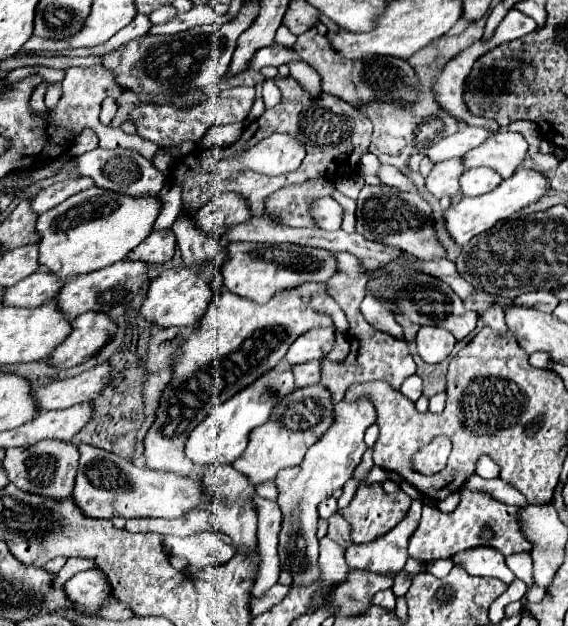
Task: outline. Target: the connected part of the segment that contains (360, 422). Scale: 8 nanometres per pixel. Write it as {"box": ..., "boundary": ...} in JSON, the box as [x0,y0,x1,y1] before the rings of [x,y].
{"box":[276,396,376,586],"boundary":[[[362,396],[354,402],[338,402],[334,406],[334,422],[320,436],[320,440],[308,448],[304,460],[294,466],[280,470],[276,474],[278,488],[278,506],[282,510],[282,530],[280,530],[280,562],[282,570],[290,572],[294,578],[294,586],[306,586],[306,582],[314,582],[318,578],[318,538],[316,538],[316,522],[318,522],[318,504],[332,496],[336,488],[342,488],[346,480],[354,474],[356,466],[366,452],[364,432],[368,426],[376,422],[376,410],[368,396]]]}

